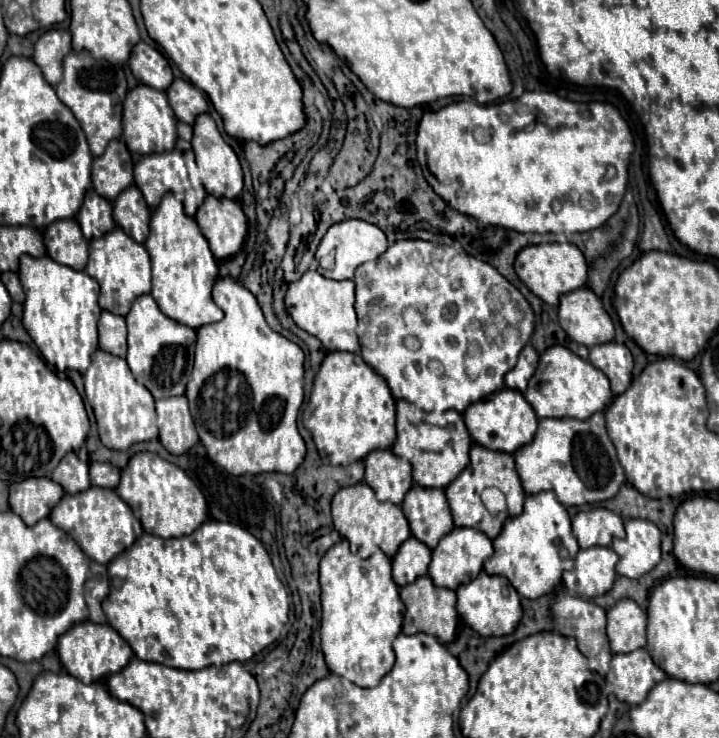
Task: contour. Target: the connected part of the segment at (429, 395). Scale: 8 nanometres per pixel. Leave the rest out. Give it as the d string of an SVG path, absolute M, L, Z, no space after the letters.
M421 239L395 241L381 257L377 257L377 261L369 261L369 263L361 265L357 269L353 281L355 281L355 291L357 291L355 309L357 309L357 317L359 317L357 337L359 337L361 347L363 347L363 351L361 351L363 359L379 375L383 375L387 379L389 389L391 389L395 399L405 399L413 405L423 407L423 409L437 409L437 411L455 409L455 411L463 413L463 409L467 409L467 405L471 405L473 401L501 389L505 373L515 367L519 351L529 343L529 337L533 333L533 309L529 307L527 299L501 273L497 273L497 269L493 269L489 263L475 259L475 257L467 255L465 251L453 247L453 245L441 245L441 243L421 241Z

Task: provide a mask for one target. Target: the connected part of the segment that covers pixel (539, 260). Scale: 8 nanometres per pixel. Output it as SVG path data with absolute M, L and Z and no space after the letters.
M543 243L543 245L529 245L517 253L515 271L519 279L545 303L557 307L559 295L579 289L587 281L587 263L583 253L573 243Z

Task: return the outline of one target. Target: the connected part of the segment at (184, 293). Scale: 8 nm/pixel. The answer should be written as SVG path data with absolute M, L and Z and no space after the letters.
M167 193L157 209L152 210L149 229L145 249L151 255L151 295L157 301L159 309L167 317L191 329L221 321L223 311L211 297L211 287L217 281L217 259L213 257L205 235L201 233L201 229L197 229L197 221L185 213L181 201L177 201L173 193Z

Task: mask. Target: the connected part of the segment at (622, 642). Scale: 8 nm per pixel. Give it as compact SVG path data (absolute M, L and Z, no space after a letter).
M617 601L617 605L607 611L607 637L611 651L629 653L633 649L645 647L645 625L645 611L635 601Z

